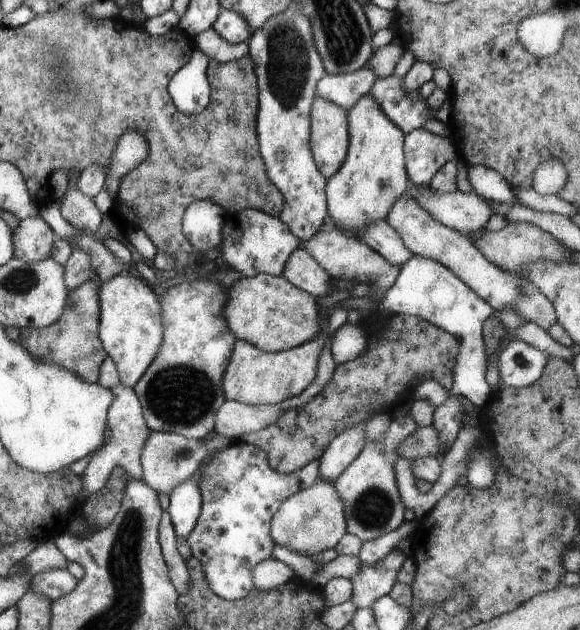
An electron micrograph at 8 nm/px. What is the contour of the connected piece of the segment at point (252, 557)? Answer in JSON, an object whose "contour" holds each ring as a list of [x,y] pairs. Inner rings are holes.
{"contour":[[[239,440],[232,441],[208,461],[198,477],[202,497],[200,513],[185,540],[190,555],[202,563],[202,573],[212,593],[234,601],[252,592],[252,569],[272,555],[272,514],[283,499],[314,485],[317,478],[318,460],[283,474],[272,471],[262,449]]]}

